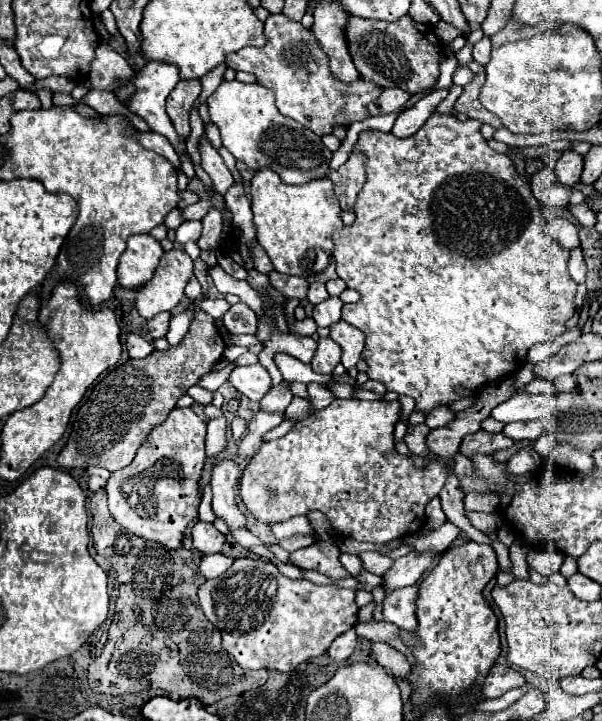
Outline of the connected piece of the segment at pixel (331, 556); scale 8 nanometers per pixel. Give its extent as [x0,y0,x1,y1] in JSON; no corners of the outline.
[290,541,350,579]

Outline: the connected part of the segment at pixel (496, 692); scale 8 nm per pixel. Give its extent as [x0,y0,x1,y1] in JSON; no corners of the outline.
[482,665,526,699]

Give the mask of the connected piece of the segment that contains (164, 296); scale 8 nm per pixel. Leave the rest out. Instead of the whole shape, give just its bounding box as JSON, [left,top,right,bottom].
[136,251,194,319]

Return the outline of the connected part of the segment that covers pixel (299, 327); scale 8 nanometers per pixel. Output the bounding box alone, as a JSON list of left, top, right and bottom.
[288,319,317,335]

